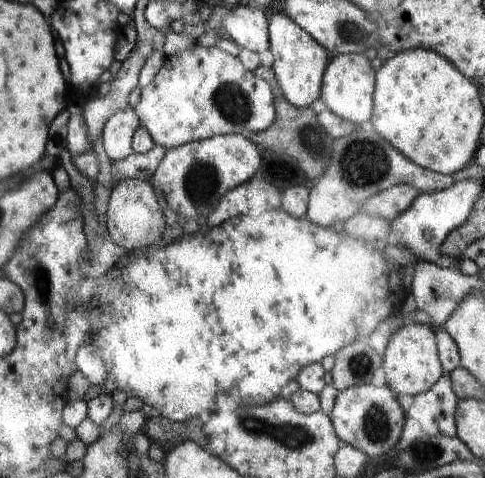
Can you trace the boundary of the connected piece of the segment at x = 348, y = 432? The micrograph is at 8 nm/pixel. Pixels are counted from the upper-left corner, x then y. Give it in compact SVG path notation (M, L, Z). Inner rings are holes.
M371 383L338 392L329 417L340 441L363 451L368 457L388 453L398 443L404 427L404 411L398 405L396 396L387 385L377 387Z

